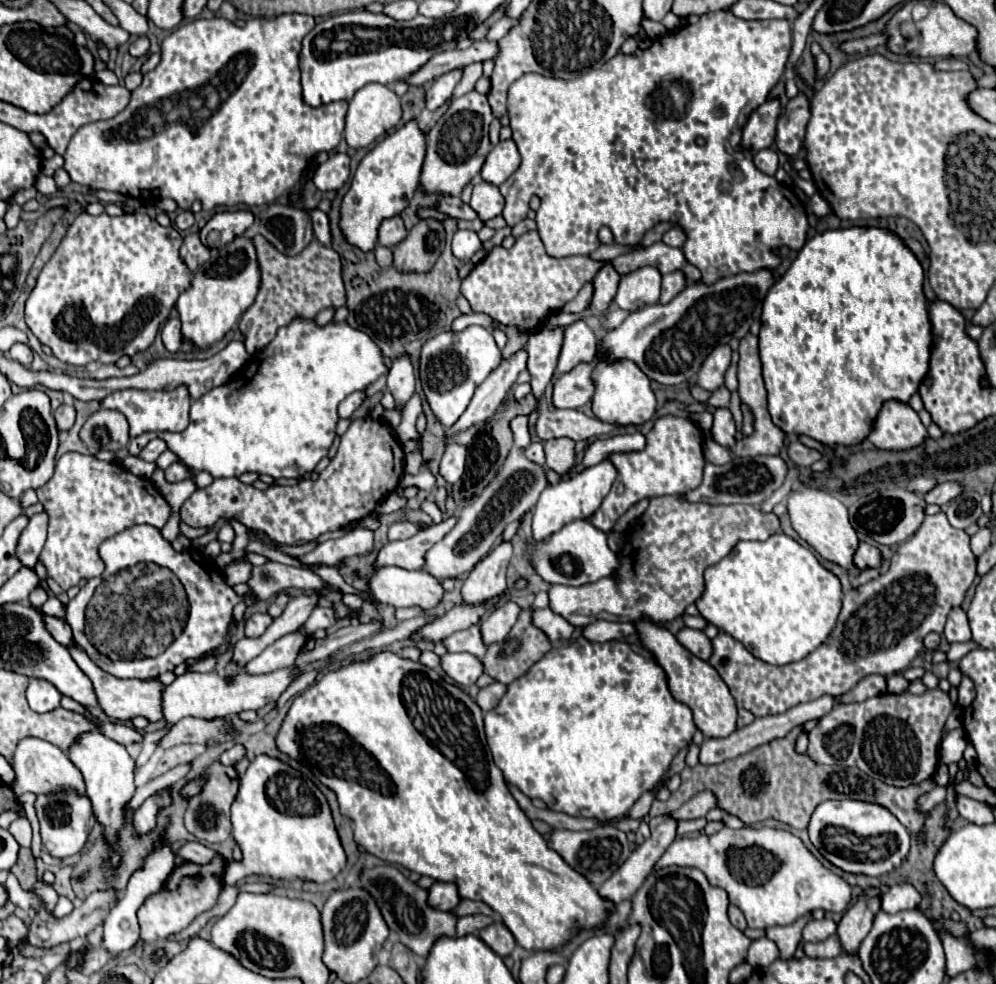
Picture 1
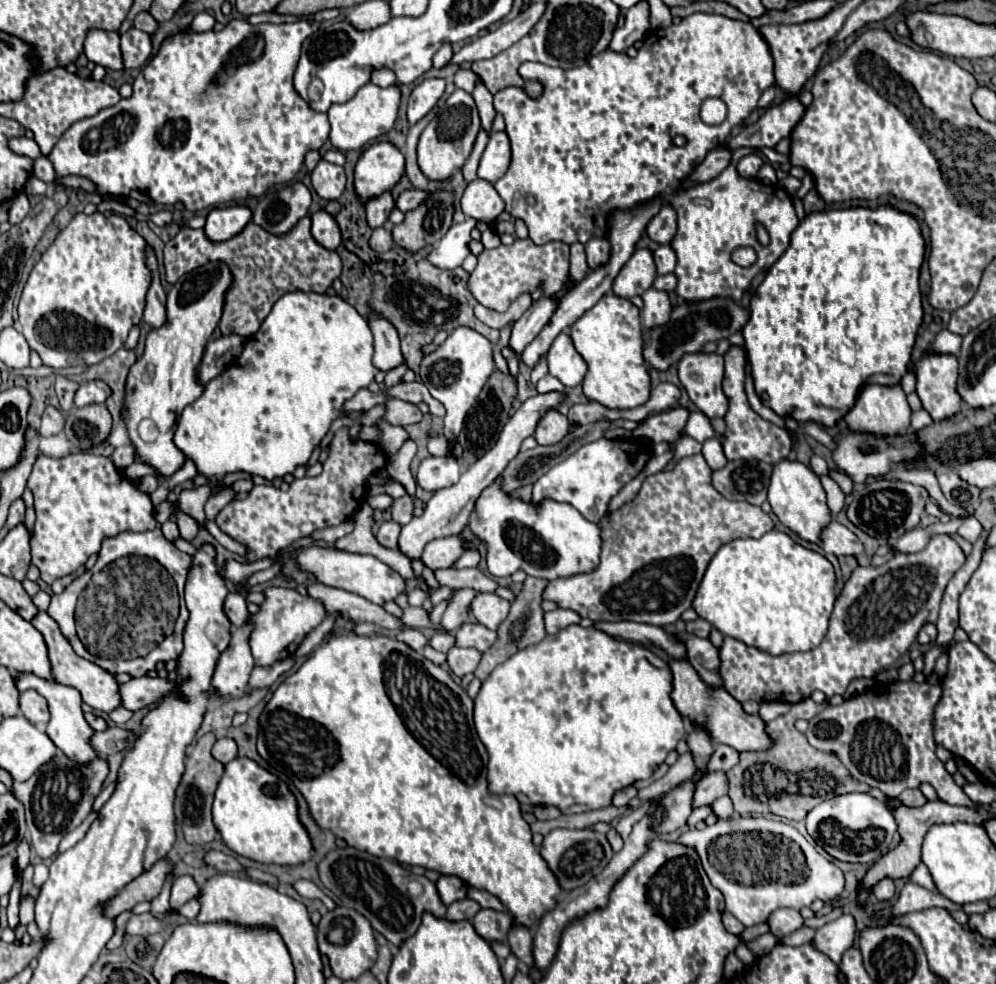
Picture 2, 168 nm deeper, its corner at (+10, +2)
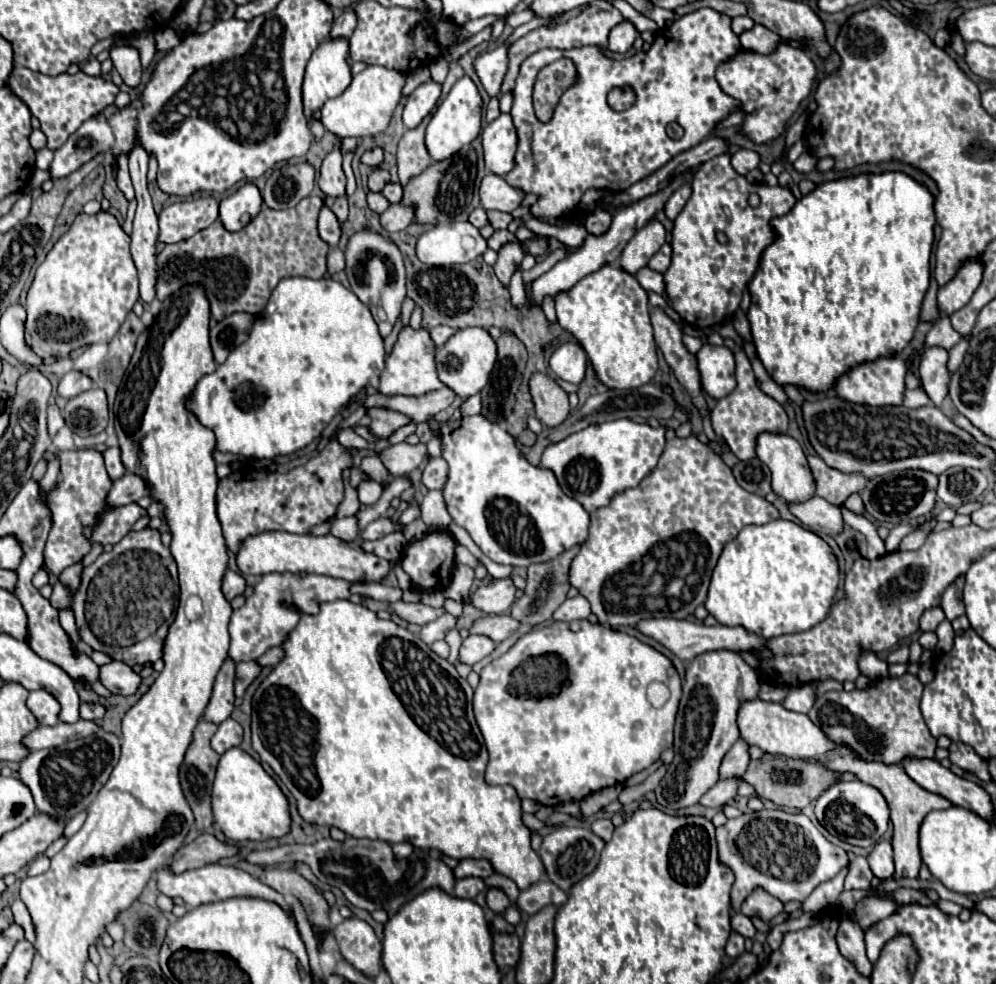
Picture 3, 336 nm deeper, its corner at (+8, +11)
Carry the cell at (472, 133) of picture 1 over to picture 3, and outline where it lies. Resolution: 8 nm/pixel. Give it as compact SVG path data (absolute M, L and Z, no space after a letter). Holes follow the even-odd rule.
M464 76L452 86L450 94L432 114L432 120L426 130L426 148L430 156L434 160L446 160L448 156L458 152L462 146L470 144L480 134L480 124L482 124L482 98L470 76Z

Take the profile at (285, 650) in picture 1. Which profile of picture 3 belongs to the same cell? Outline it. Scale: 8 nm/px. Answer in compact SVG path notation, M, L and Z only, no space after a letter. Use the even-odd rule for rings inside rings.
M282 572L282 574L266 574L262 580L254 586L254 594L246 598L244 606L232 612L230 618L230 650L228 650L228 660L234 664L256 660L262 656L268 648L280 646L284 638L294 630L294 626L300 620L300 612L304 614L316 614L320 602L330 602L338 598L348 598L352 582L332 578L332 576L320 576L320 574L308 574L308 576L298 576L292 572ZM286 600L292 608L282 608L280 602Z

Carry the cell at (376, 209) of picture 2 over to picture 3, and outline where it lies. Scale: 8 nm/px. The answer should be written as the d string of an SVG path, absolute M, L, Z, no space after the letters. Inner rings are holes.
M374 168L374 170L370 172L370 176L368 176L368 188L370 188L372 192L380 192L386 182L390 182L390 174L388 174L388 170L384 170L384 168Z

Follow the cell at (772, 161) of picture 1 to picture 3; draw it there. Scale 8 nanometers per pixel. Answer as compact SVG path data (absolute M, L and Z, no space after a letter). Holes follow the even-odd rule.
M738 150L734 156L732 156L732 168L746 176L750 170L754 170L756 166L760 164L760 156L754 152L754 150Z

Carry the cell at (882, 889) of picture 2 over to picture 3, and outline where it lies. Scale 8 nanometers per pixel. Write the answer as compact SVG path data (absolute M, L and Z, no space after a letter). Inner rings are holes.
M880 840L874 850L868 856L870 868L878 878L890 878L894 872L894 852L892 852L892 842L890 840Z

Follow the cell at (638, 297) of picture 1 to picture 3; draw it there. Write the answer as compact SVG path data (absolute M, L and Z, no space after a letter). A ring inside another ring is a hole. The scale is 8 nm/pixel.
M652 218L644 228L640 228L632 240L626 244L622 256L618 258L618 264L630 272L636 274L640 268L648 264L648 260L660 250L660 246L666 242L666 230L660 220Z

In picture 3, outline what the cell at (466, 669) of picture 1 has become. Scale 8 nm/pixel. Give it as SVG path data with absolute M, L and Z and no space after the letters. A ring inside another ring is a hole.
M470 634L460 646L460 662L472 666L472 664L480 662L482 658L486 658L494 648L496 648L496 644L488 636Z

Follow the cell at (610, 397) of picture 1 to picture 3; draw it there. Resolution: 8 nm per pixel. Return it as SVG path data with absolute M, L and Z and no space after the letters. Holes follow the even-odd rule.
M604 264L600 270L578 280L576 286L572 286L568 292L556 294L556 314L558 314L560 326L578 338L598 378L608 388L638 388L648 384L652 376L656 374L658 360L656 360L656 344L652 336L652 326L650 326L648 294L632 274L624 272L618 266Z

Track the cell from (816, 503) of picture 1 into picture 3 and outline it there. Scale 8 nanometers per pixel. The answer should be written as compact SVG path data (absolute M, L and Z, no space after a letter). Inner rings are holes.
M760 432L756 436L756 456L766 462L772 472L772 488L774 492L784 498L786 502L804 502L814 496L814 478L810 474L806 456L800 444L788 434L774 434L774 432Z

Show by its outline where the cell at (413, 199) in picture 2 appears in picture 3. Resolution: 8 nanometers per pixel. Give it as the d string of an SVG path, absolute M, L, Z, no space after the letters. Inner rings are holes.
M388 182L382 190L380 190L380 194L388 200L388 202L400 202L402 200L402 186L400 184L392 184L392 182Z

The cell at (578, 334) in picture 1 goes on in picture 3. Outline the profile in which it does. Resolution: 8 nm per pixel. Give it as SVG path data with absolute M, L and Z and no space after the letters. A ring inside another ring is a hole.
M574 342L560 344L552 352L552 358L550 358L550 370L558 378L572 382L572 384L580 384L584 380L586 364L588 364L586 352L582 350L582 346L574 344Z

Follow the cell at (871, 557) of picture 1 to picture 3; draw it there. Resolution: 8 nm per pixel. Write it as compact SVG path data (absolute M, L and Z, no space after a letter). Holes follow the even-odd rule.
M812 496L806 502L786 502L788 510L812 532L836 536L842 532L842 514L840 508L828 504L820 496Z

